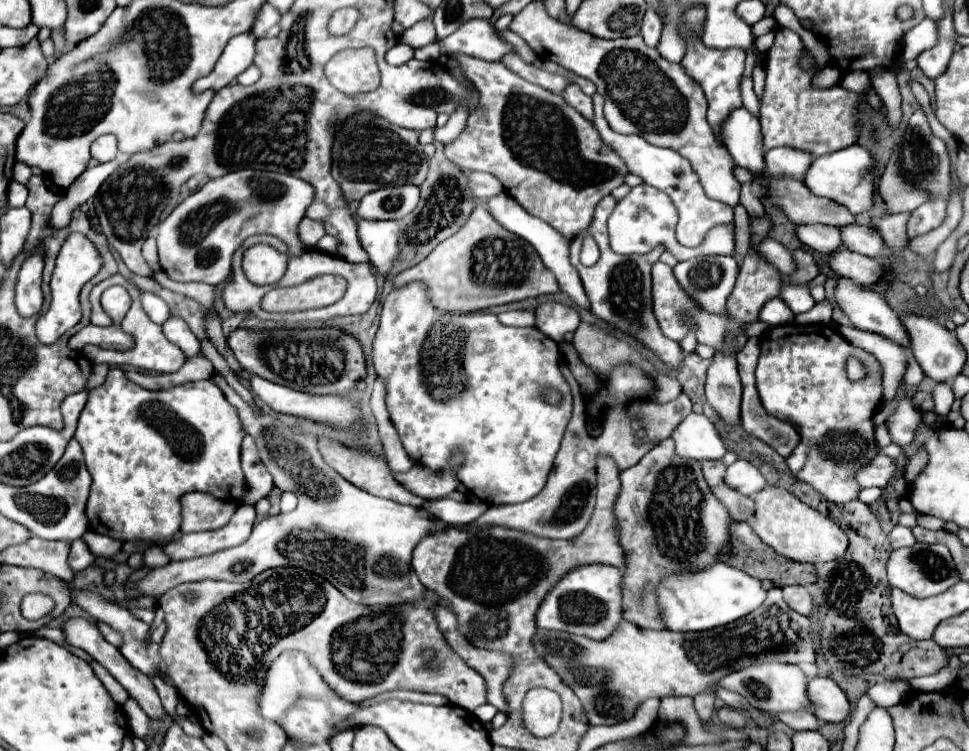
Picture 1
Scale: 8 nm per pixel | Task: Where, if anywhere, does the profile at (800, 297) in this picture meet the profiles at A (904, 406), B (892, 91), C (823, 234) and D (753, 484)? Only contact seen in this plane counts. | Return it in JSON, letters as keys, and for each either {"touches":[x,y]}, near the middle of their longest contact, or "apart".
{"A":"apart","B":"apart","C":"apart","D":"apart"}

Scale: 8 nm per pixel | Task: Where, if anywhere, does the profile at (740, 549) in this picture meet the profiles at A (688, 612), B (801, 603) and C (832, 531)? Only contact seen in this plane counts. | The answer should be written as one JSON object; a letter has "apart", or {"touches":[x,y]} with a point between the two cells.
{"A":{"touches":[741,569]},"B":{"touches":[794,585]},"C":{"touches":[774,549]}}

